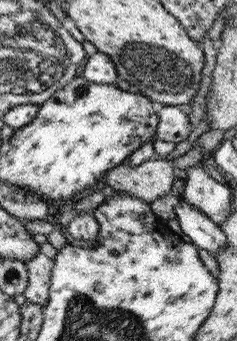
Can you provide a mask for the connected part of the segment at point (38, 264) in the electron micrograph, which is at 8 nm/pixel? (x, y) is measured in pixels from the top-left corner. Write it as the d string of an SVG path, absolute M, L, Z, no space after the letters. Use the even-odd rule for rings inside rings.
M46 241L37 246L35 255L32 255L25 263L27 283L22 292L25 300L40 305L41 308L47 303L50 271L53 258L57 250Z

